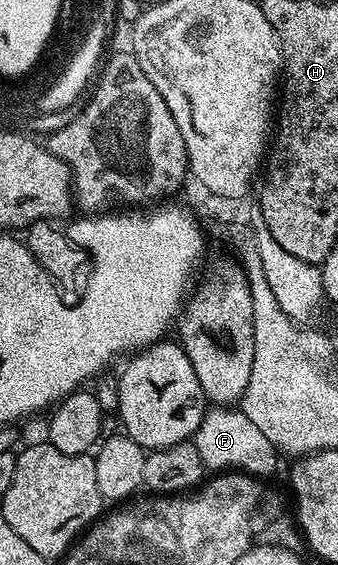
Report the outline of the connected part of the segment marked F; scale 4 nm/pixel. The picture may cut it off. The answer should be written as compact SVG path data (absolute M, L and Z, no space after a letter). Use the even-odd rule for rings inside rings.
M230 407L209 408L192 438L192 444L202 458L207 470L236 470L268 479L278 465L278 450L268 441L259 428L240 409Z

